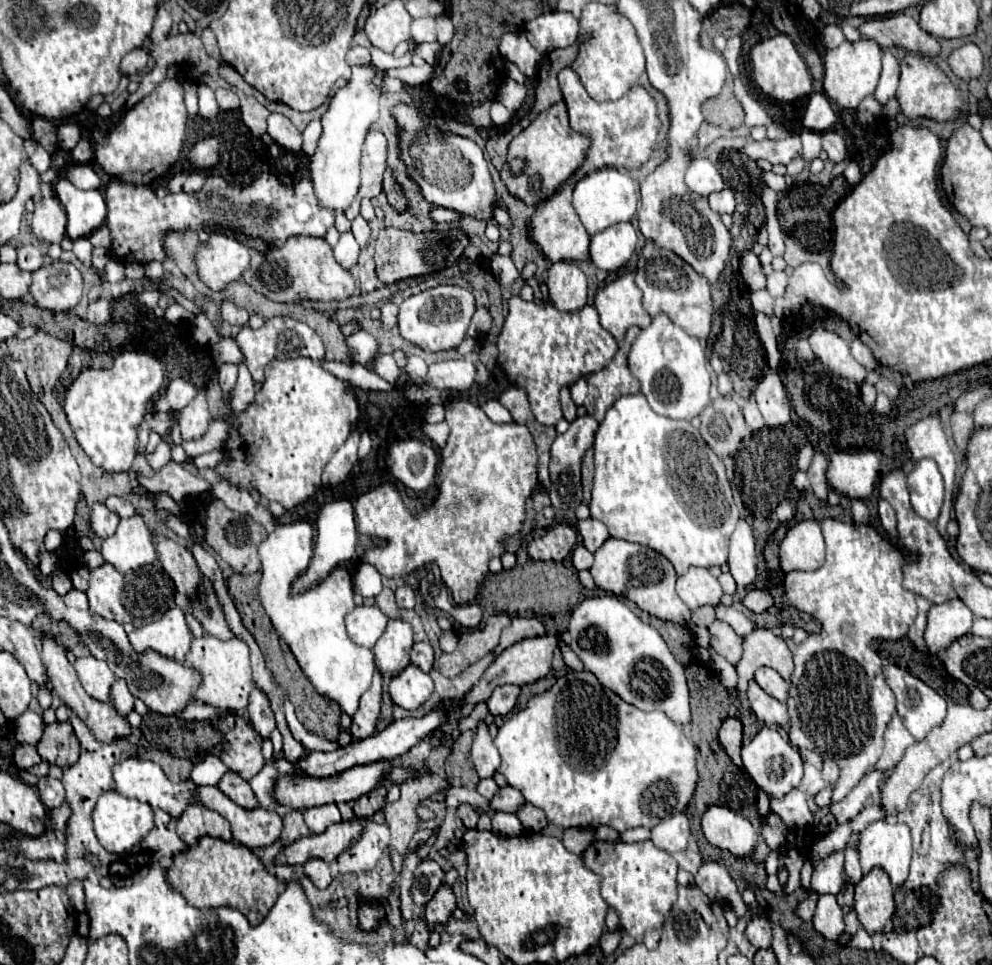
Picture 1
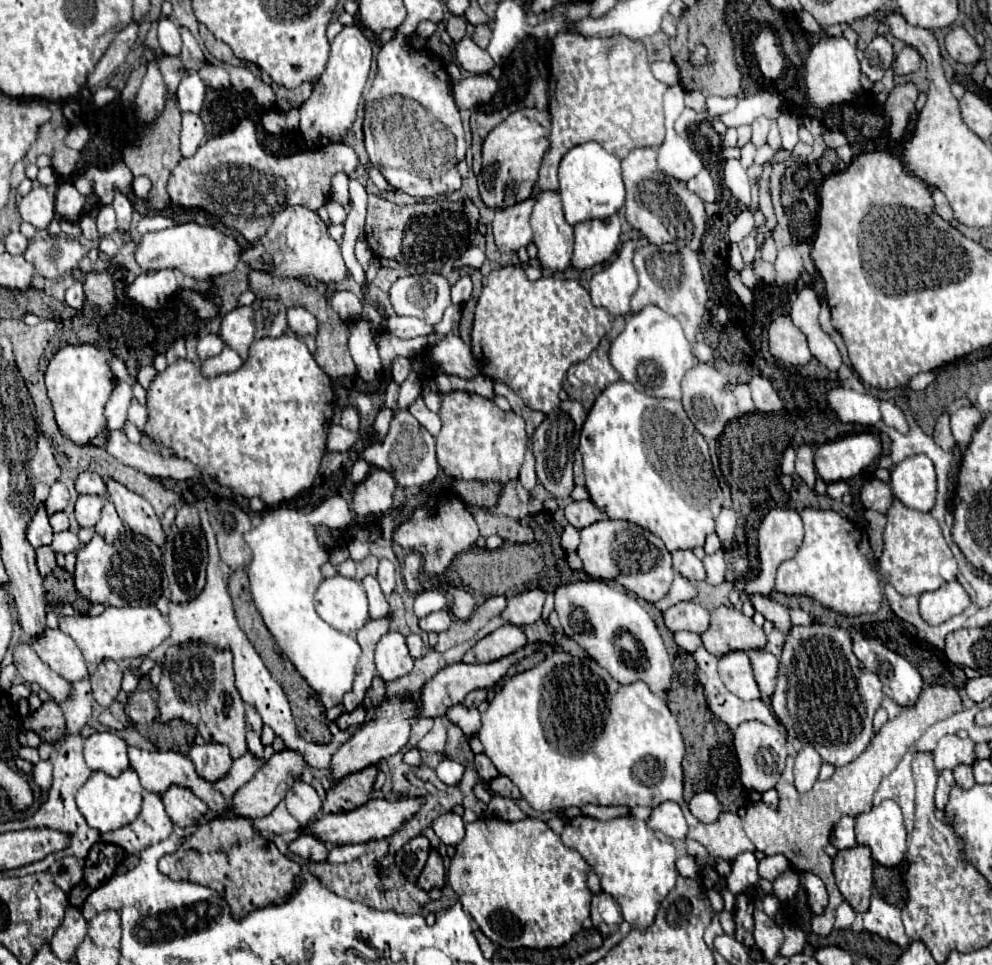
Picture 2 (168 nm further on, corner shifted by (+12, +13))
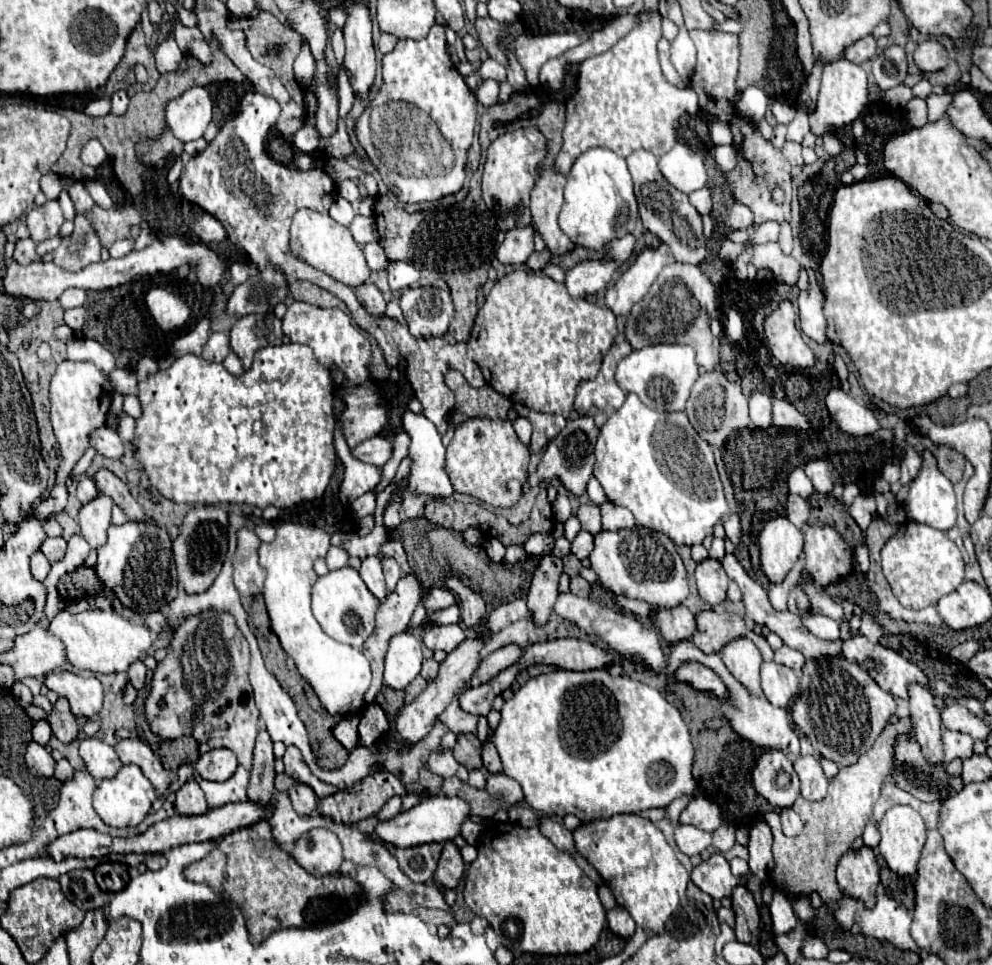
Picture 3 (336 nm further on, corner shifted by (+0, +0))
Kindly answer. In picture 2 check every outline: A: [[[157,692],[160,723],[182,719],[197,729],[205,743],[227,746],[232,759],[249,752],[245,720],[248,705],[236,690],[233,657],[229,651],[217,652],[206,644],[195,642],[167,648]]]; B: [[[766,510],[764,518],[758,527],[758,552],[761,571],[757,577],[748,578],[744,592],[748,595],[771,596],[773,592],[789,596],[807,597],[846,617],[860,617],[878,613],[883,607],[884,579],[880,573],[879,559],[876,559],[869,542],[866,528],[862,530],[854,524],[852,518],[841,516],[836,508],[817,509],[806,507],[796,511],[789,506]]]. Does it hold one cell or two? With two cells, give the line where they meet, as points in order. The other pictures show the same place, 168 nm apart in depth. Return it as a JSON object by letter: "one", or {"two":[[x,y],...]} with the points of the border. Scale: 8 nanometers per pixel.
{"A":"one","B":{"two":[[799,511],[803,539],[795,553],[784,559],[776,568],[774,591]]}}

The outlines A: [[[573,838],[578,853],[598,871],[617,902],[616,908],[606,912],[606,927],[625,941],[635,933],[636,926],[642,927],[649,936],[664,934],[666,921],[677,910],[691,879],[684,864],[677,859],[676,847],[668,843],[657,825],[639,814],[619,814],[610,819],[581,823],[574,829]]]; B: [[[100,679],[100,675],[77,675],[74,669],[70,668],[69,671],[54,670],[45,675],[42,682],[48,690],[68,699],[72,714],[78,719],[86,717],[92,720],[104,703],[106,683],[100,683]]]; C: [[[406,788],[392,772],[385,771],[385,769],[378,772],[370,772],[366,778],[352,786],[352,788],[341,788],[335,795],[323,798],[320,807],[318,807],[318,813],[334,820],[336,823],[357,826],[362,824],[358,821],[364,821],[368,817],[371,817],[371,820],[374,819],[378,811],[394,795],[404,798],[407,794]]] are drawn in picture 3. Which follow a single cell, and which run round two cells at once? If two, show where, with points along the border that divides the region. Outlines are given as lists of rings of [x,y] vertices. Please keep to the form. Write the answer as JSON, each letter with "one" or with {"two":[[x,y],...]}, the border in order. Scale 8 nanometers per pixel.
{"A":{"two":[[617,906],[621,906],[636,925]]},"B":"one","C":"one"}

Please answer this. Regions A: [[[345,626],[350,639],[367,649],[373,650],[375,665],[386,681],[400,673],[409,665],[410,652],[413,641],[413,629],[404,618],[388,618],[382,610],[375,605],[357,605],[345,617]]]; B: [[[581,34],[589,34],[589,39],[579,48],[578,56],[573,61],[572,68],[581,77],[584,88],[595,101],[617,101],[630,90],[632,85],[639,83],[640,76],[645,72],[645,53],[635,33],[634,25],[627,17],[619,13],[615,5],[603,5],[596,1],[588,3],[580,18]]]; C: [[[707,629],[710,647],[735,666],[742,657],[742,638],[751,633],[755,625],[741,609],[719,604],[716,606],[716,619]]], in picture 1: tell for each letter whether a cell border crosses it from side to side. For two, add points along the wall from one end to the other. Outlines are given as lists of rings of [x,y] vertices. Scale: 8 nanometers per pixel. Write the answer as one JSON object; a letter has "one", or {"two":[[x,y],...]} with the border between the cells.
{"A":{"two":[[388,618],[384,630],[373,645],[373,649]]},"B":"one","C":{"two":[[716,618],[723,620],[741,638]]}}

